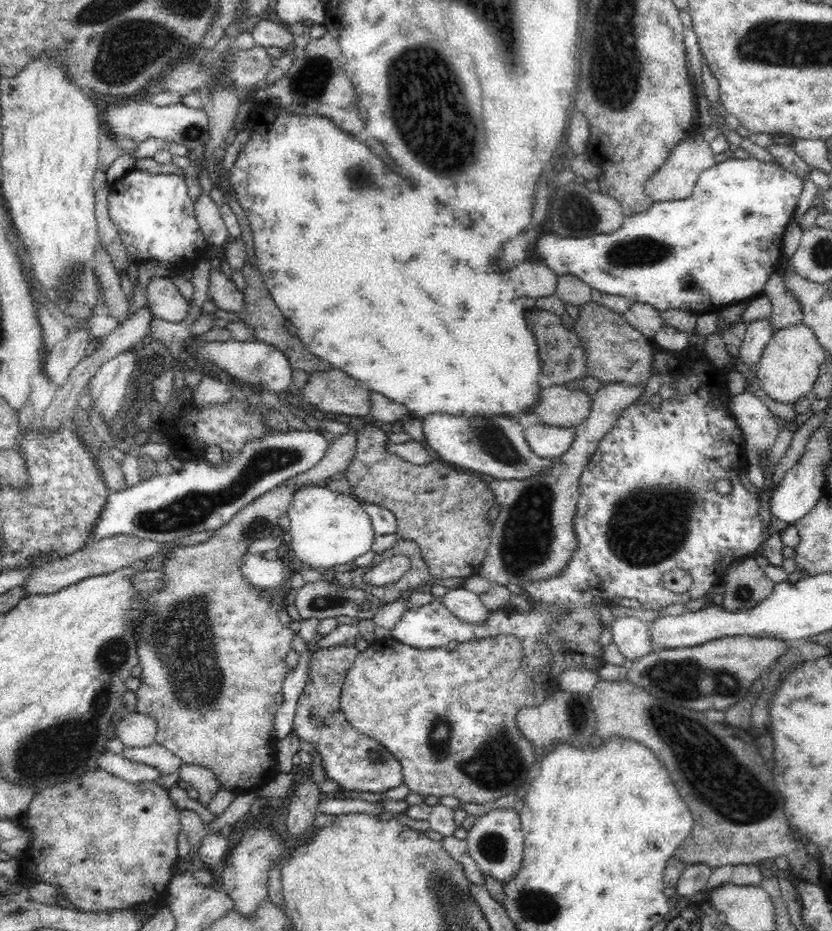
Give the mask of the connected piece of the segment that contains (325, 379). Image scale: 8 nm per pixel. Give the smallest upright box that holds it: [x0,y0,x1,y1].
[300,370,371,418]

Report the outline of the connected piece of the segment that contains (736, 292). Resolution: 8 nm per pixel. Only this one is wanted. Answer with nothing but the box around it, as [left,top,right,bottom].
[536,158,802,316]

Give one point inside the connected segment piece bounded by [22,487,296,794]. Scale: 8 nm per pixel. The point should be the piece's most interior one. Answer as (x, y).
(210, 681)

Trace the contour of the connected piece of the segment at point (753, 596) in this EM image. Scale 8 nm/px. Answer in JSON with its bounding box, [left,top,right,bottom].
[720,555,776,613]

